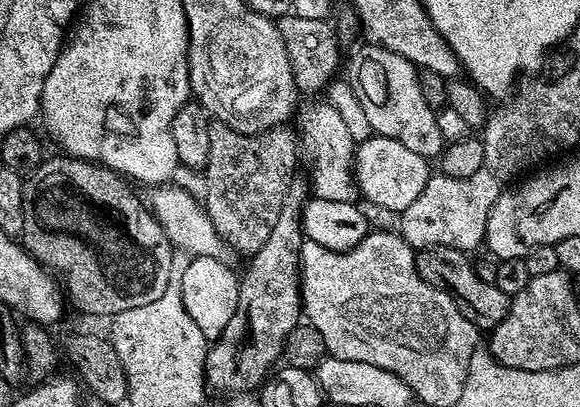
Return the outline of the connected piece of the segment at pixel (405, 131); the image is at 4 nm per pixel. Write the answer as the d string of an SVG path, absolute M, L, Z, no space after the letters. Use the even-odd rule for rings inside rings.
M363 44L363 47L351 58L351 67L345 71L361 108L365 108L372 131L378 137L392 138L405 148L412 149L422 158L438 159L444 148L441 128L437 128L436 111L425 104L425 95L421 92L419 70L405 56L389 52L383 46Z

